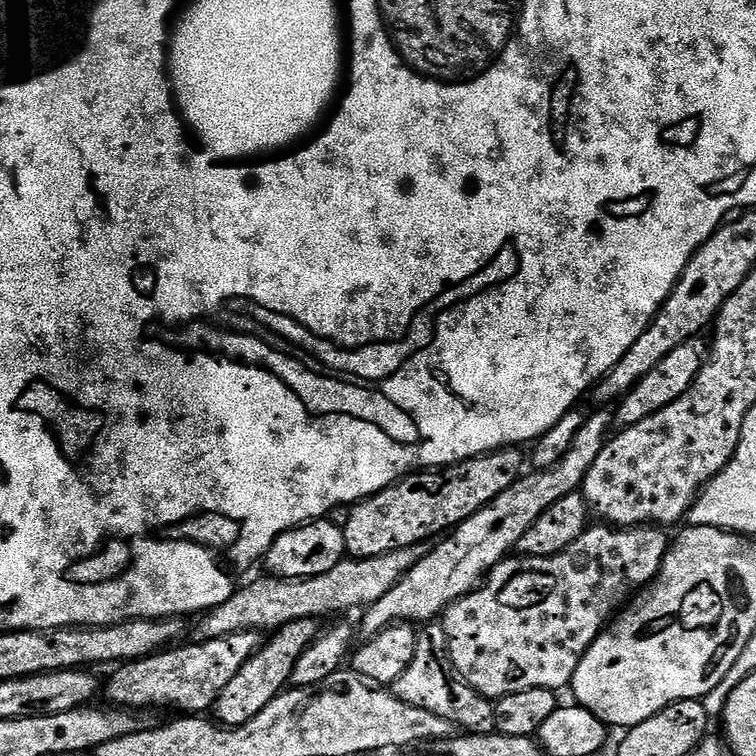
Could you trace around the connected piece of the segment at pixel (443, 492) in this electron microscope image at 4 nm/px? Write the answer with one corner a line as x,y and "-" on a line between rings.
516,446
500,448
497,452
487,452
485,456
447,464
445,468
426,468
412,472
398,482
386,486
378,494
359,500
357,504
351,505
350,518
343,528
347,555
357,560
378,558
378,554
390,554
390,550
402,550
406,546
432,542
455,530
462,522
466,522
466,518
478,514
482,506
494,502
494,498
498,498
502,490
510,490
510,486
514,486
514,482
520,479
526,468
525,453
523,456
520,452
523,451

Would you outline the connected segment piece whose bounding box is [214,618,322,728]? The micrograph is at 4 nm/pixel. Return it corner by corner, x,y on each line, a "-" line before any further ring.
302,618
298,622
290,622
271,633
261,643
260,649
249,658
246,666
242,666
242,670
238,670
238,674
234,674
234,679
226,686
226,690
222,690
222,694
218,694
214,709
214,716
217,716
215,719
223,727
237,728
250,722
250,718
254,718
254,714
262,714
262,710
266,710
266,706
270,706
272,699
289,687
294,662
298,658
302,658
302,654
316,641
316,637
320,635
321,631
320,620

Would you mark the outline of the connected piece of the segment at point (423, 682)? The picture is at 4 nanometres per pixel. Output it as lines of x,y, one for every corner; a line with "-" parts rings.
428,622
417,631
414,662
406,666
406,674
394,685
396,696
410,706
422,706
456,725
464,732
490,734
496,731
496,706
487,696
477,696
474,689
461,680
448,653
448,639
443,623

